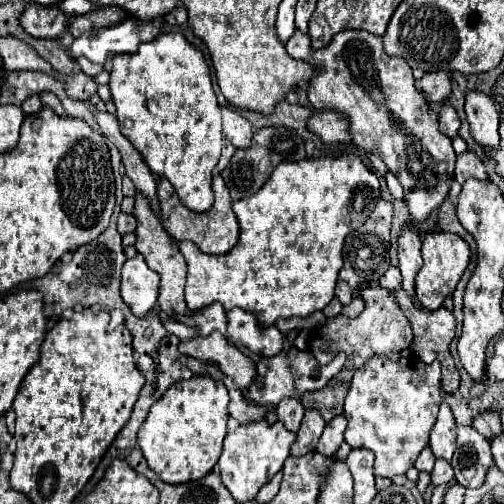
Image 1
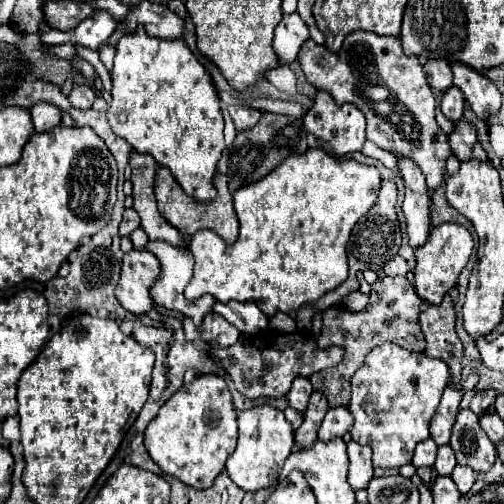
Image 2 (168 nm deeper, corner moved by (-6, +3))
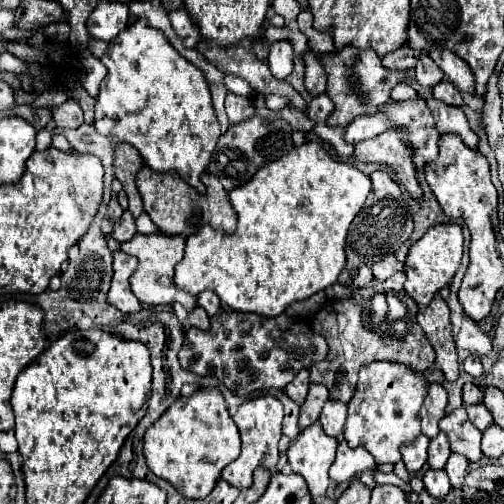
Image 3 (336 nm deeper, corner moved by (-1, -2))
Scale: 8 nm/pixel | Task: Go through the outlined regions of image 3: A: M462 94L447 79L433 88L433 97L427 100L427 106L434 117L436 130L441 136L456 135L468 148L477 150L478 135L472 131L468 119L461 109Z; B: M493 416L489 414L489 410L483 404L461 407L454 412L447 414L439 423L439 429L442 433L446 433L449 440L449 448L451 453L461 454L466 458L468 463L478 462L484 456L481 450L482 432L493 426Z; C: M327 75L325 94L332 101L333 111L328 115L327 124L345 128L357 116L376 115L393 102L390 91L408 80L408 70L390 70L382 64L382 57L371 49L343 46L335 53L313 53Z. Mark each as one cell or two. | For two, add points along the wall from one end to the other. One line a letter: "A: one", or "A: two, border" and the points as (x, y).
A: two, border (432, 97), (448, 105), (460, 107)
B: two, border (465, 407), (468, 420), (481, 432)
C: one

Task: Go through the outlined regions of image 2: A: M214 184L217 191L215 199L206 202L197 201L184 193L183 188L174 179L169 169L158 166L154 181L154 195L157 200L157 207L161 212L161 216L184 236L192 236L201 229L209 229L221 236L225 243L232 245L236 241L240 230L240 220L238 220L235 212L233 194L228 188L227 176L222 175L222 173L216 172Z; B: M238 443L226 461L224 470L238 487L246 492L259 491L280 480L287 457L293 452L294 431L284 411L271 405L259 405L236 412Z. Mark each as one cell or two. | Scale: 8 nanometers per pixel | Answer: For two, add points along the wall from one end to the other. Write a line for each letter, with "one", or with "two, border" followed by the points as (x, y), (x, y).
A: one
B: one

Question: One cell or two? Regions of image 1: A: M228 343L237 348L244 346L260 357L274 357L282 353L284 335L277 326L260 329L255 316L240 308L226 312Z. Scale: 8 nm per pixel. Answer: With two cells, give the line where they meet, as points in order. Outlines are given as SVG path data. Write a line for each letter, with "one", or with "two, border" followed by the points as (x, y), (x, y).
A: one

